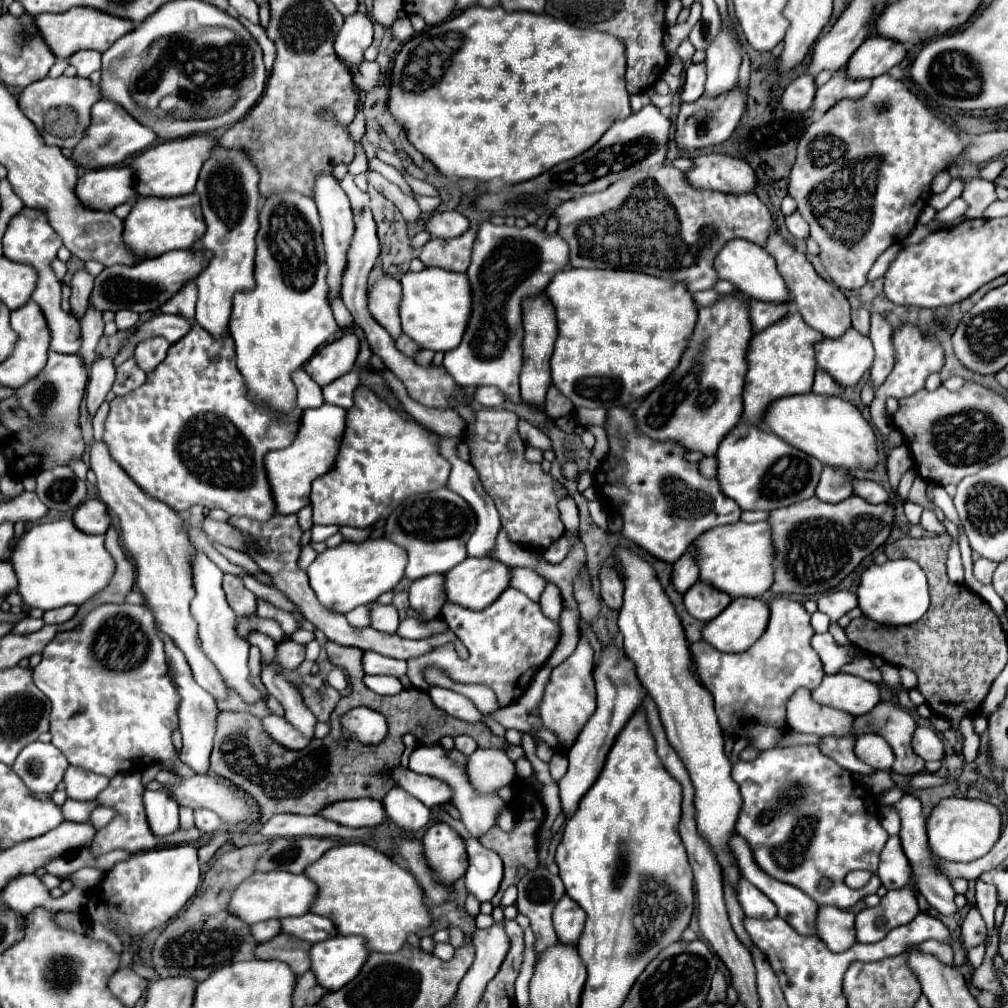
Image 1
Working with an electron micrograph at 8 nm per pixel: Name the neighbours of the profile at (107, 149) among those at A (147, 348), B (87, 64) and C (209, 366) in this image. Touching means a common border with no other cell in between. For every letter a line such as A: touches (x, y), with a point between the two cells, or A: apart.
A: apart
B: apart
C: apart

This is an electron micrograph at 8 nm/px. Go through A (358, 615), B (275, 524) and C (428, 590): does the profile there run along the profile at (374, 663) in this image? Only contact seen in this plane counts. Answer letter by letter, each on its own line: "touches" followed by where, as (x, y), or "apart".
A: apart
B: touches (385, 655)
C: apart

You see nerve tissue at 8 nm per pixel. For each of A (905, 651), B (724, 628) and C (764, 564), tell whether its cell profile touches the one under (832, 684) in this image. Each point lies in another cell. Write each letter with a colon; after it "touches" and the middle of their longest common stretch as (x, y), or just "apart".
A: apart
B: apart
C: apart

